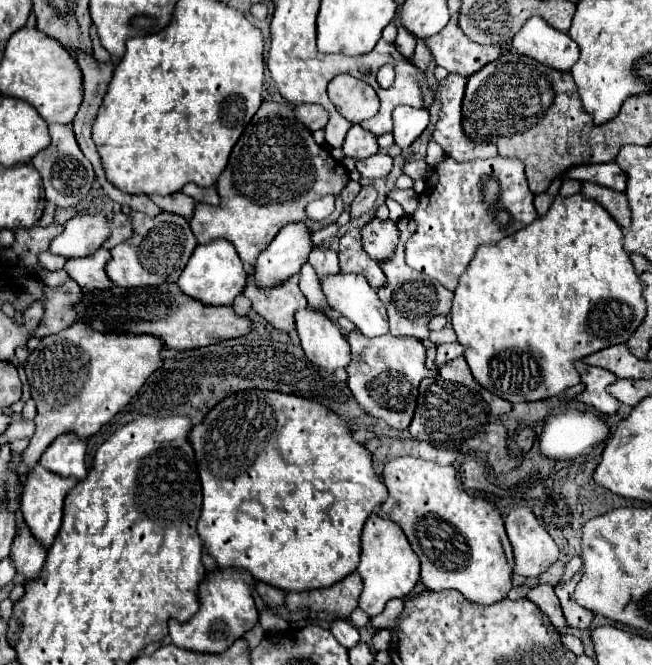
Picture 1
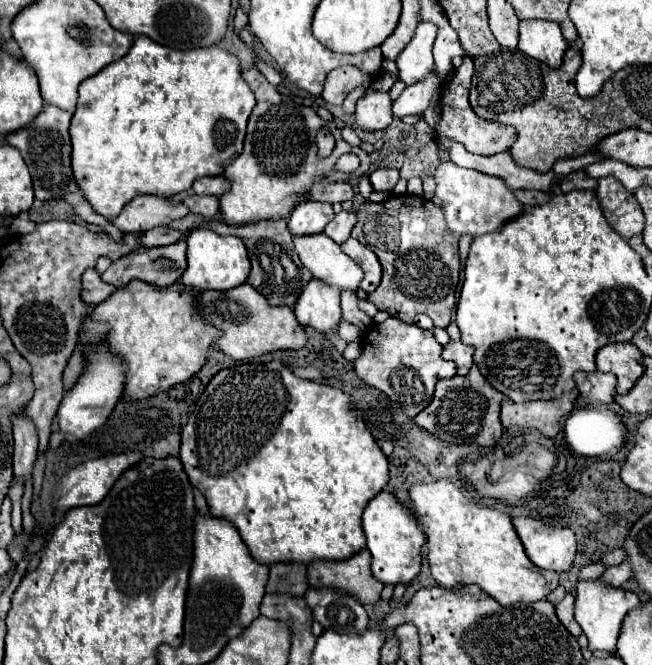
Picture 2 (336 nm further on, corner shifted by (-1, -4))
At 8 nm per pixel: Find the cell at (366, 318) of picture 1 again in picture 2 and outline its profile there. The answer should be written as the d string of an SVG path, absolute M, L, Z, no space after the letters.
M325 234L299 236L293 242L303 266L313 274L313 278L339 290L359 290L363 270L343 254L339 244L329 240Z

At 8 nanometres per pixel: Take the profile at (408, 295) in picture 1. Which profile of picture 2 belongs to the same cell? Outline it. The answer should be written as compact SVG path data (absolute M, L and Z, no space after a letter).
M403 194L389 196L379 204L363 202L351 236L371 248L383 266L383 280L367 300L407 324L415 324L417 314L427 314L435 326L447 328L459 284L459 258L457 238L443 230L443 212L427 198Z

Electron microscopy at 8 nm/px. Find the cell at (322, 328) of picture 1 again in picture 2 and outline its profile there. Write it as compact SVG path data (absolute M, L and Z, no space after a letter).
M313 278L295 304L295 316L301 326L315 328L321 334L335 330L341 322L339 290Z

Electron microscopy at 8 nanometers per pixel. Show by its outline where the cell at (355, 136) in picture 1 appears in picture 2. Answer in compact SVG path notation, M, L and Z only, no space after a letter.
M369 90L365 96L357 100L355 108L355 122L357 128L365 132L385 130L391 124L391 98L387 92L373 92Z

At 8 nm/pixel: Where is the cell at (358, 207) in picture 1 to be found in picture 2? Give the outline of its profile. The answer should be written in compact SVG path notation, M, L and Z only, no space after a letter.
M379 168L369 174L371 186L375 192L391 192L399 180L399 170L395 168Z

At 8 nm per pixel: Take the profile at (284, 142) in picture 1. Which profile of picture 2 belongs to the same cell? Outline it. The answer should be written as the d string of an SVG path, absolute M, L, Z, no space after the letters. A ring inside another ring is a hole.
M249 68L243 70L243 78L247 80L249 88L253 90L257 98L257 106L253 108L253 114L249 118L247 136L245 136L245 148L239 154L239 158L225 168L225 178L231 182L231 190L219 198L219 212L223 214L225 224L229 226L245 226L245 224L257 224L261 220L287 220L291 210L305 202L305 194L311 190L311 186L325 178L327 182L355 182L369 170L369 154L361 148L349 146L343 138L339 128L329 128L335 136L335 148L327 158L319 156L317 148L317 132L327 126L315 110L295 104L289 96L279 94L273 84L267 82L267 78L257 70ZM343 154L357 154L361 160L361 166L353 174L335 172L335 162Z

